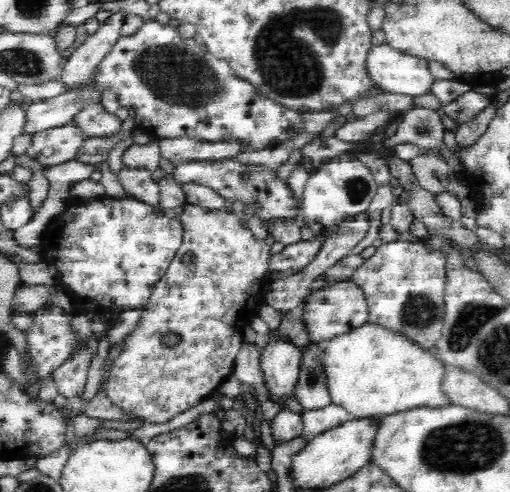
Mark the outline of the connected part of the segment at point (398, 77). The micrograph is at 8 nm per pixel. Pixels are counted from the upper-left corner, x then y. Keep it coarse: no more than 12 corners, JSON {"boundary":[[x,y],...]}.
{"boundary":[[371,48],[367,69],[378,88],[413,99],[436,80],[427,59]]}

